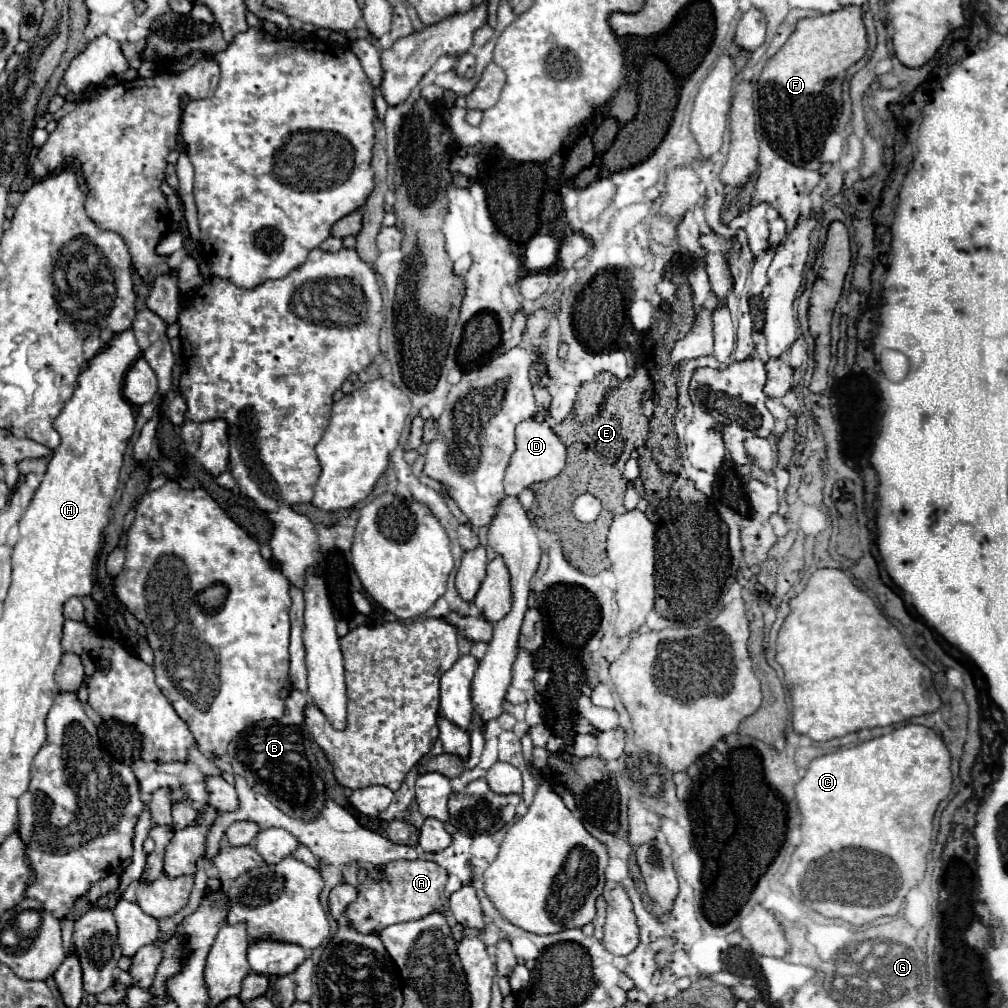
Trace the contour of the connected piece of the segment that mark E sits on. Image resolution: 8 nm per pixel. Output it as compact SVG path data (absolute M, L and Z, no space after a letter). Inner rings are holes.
M638 366L636 374L632 378L626 378L626 380L618 380L612 374L602 372L592 382L582 384L570 416L554 426L554 432L558 434L558 438L564 442L564 446L568 450L566 468L560 476L556 476L548 482L532 484L532 490L536 492L536 502L532 506L532 514L536 518L536 524L540 528L546 528L546 530L558 534L560 546L564 550L564 558L576 570L580 570L584 574L598 574L610 566L608 556L606 556L606 534L608 534L612 518L626 510L624 502L622 502L624 490L626 490L626 480L622 476L624 464L638 446L644 446L646 436L648 436L648 418L642 414L642 402L646 398L652 398L652 380L650 380L644 366ZM584 492L594 494L602 502L602 512L592 524L582 524L572 516L572 504L574 504L576 496L580 496Z

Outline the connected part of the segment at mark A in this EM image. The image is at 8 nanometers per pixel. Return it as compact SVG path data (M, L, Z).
M394 860L378 870L378 874L380 880L374 880L368 876L366 868L358 870L358 898L344 910L350 928L362 934L380 934L390 924L420 920L432 912L440 912L448 900L444 888L448 872L432 860Z

